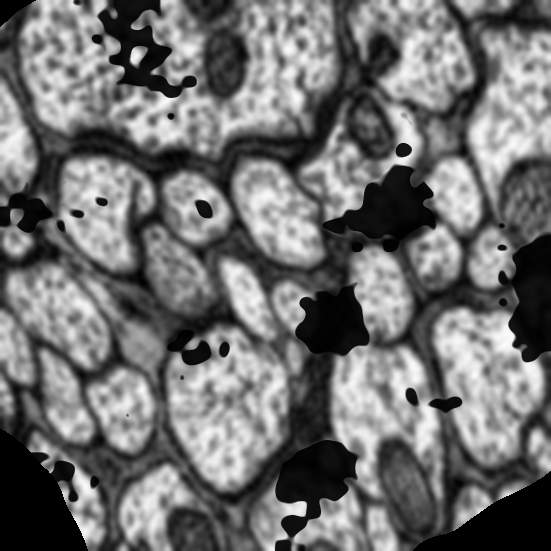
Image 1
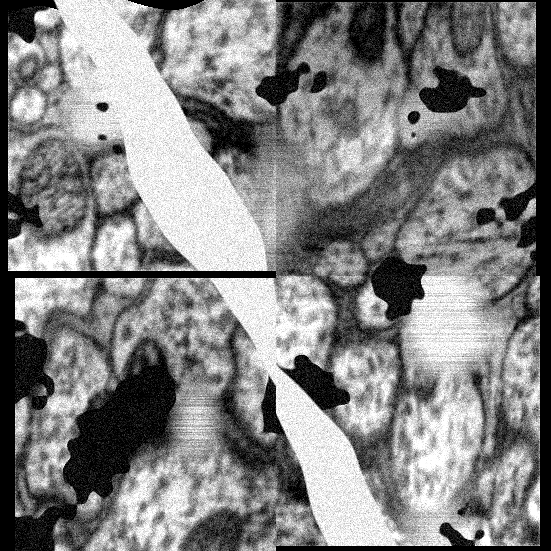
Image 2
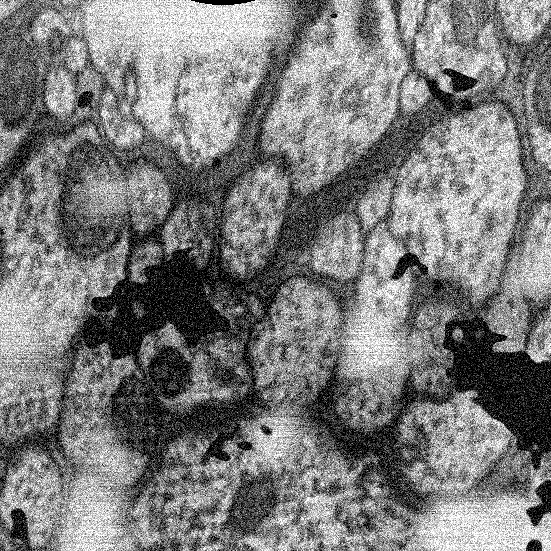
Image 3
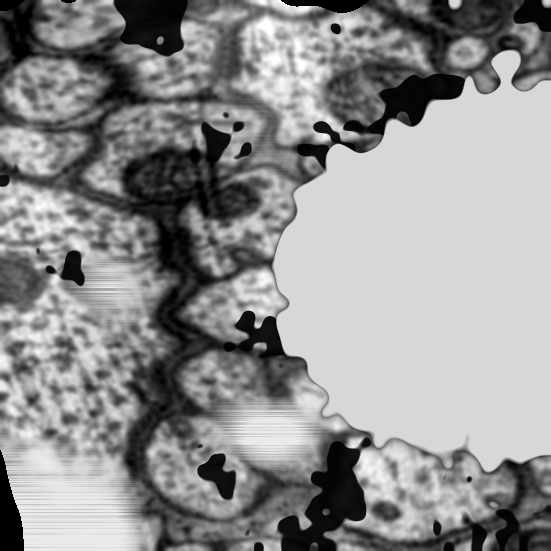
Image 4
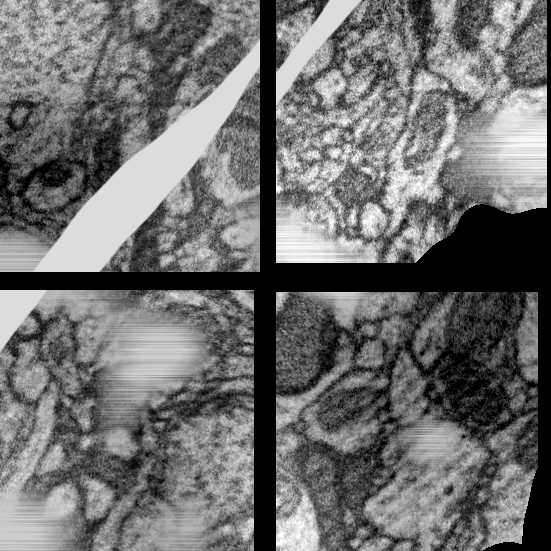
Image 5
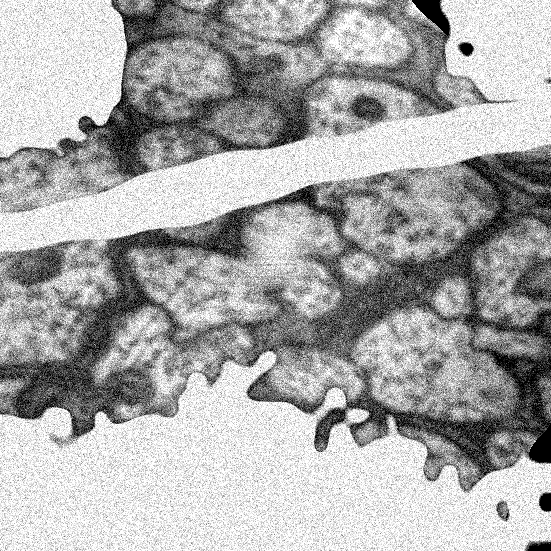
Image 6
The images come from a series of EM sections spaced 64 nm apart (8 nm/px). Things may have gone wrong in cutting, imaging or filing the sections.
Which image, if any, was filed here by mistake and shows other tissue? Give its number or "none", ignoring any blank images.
5

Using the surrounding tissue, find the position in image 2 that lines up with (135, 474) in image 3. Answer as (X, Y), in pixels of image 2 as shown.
(93, 514)

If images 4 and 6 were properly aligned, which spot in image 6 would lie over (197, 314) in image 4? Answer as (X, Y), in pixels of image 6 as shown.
(151, 267)

